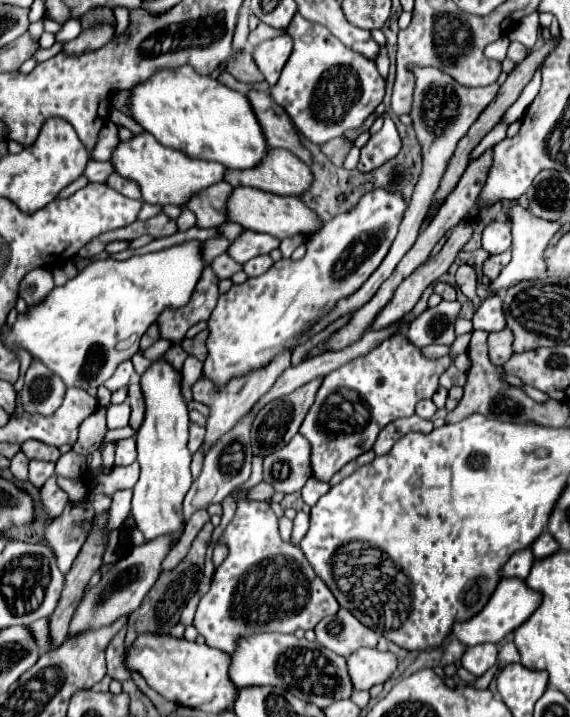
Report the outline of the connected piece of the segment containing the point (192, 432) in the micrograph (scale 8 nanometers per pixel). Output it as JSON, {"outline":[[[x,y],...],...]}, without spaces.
{"outline":[[[191,422],[189,424],[189,452],[197,452],[197,448],[203,444],[205,438],[205,428]]]}

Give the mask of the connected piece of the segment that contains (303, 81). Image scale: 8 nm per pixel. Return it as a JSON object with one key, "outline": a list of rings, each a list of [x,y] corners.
{"outline":[[[295,14],[287,34],[293,38],[293,52],[281,72],[281,78],[275,88],[271,88],[273,100],[285,108],[295,128],[313,144],[325,144],[337,136],[341,136],[345,130],[357,128],[363,124],[363,120],[375,112],[375,108],[383,102],[385,96],[385,80],[379,76],[375,62],[363,58],[361,54],[353,52],[345,44],[341,44],[325,26],[313,24],[305,20],[301,14]]]}

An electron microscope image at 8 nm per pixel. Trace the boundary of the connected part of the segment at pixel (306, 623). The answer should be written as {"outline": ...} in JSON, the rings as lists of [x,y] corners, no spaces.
{"outline":[[[253,456],[251,478],[241,488],[235,488],[237,512],[221,536],[229,546],[229,556],[215,570],[211,588],[201,598],[193,620],[193,626],[205,636],[207,644],[223,652],[235,650],[237,636],[259,632],[293,634],[297,628],[311,630],[321,618],[339,610],[335,596],[313,572],[303,552],[281,540],[271,506],[247,498],[247,492],[261,482],[261,460],[261,456]]]}

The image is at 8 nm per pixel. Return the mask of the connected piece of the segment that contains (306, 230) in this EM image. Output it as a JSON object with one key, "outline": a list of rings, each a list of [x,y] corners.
{"outline":[[[249,186],[233,188],[229,200],[225,202],[225,208],[227,208],[227,222],[241,224],[245,230],[263,232],[279,240],[291,238],[295,234],[303,234],[305,238],[311,238],[323,226],[317,214],[309,210],[297,196],[275,196],[271,192],[263,192],[259,188],[249,188]]]}

